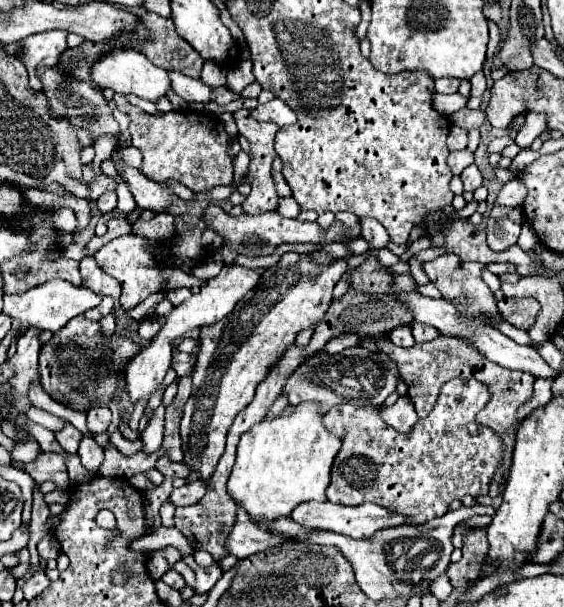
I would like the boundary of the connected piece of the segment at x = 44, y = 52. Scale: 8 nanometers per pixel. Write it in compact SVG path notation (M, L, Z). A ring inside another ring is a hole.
M49 30L49 32L33 34L23 40L25 50L21 52L21 62L29 72L31 88L35 92L41 92L41 82L35 74L35 68L57 64L57 58L61 58L61 54L69 48L67 34L69 34L67 30Z

